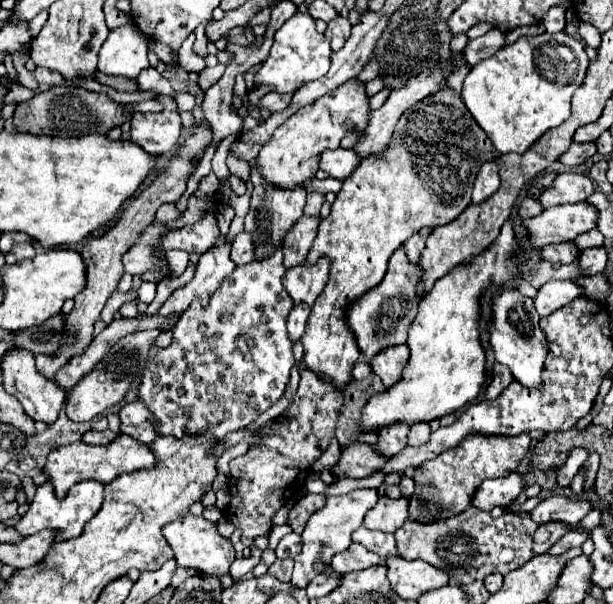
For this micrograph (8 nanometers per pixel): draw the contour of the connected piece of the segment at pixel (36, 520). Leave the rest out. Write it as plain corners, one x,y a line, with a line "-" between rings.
46,481
44,485
38,487
28,513
16,523
16,529
22,535
34,535
42,529
58,529
58,541
66,541
66,539
74,539
82,533
84,525
94,517
94,513
98,513
98,509
102,507
102,493
106,489
106,483
100,481
80,481
78,485
70,487
68,495
58,501
58,497
54,497
54,487
50,485
50,481

